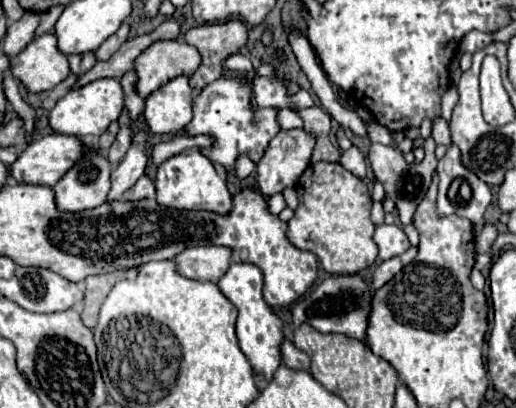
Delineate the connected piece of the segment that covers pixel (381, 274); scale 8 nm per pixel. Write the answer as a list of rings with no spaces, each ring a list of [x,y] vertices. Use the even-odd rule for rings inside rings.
[[[410,247],[406,253],[398,255],[398,257],[392,257],[392,259],[388,259],[388,261],[378,263],[378,267],[376,267],[376,271],[374,271],[374,277],[372,277],[372,287],[374,287],[374,289],[380,289],[384,283],[388,283],[402,267],[406,267],[408,263],[414,261],[416,253],[418,253],[418,249],[416,249],[416,247]]]

